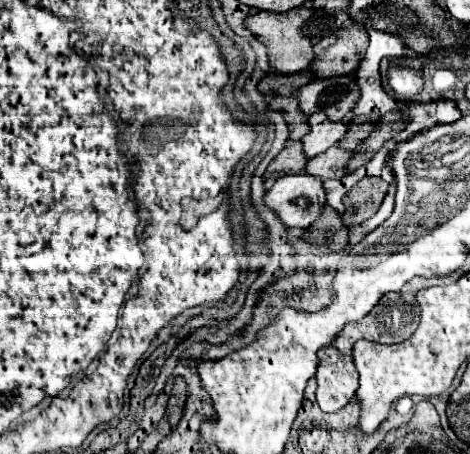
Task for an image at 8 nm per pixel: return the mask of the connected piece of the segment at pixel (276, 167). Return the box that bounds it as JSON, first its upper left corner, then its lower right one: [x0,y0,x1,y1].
[262,141,306,181]

